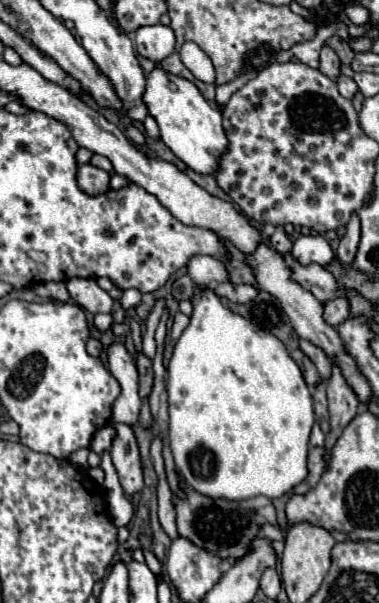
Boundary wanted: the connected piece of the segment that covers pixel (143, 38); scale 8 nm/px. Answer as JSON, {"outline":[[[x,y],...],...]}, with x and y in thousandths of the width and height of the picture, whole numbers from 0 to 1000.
{"outline":[[[425,38],[398,45],[367,45],[356,51],[356,78],[361,88],[398,101],[430,101],[456,88],[462,81],[462,58],[451,45],[435,45]]]}

